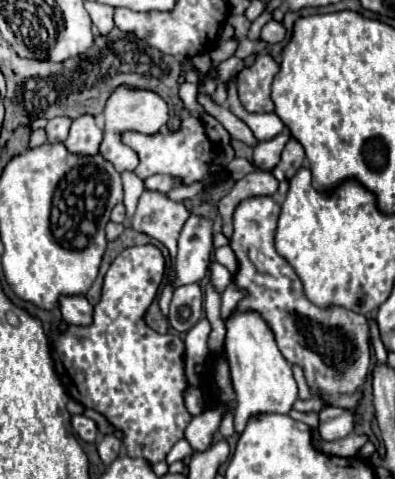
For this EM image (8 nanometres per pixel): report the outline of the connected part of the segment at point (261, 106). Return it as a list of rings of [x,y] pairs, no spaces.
[[[257,54],[253,66],[243,68],[237,74],[239,100],[247,112],[273,112],[275,104],[269,96],[269,86],[273,76],[279,72],[279,64],[271,54]]]

